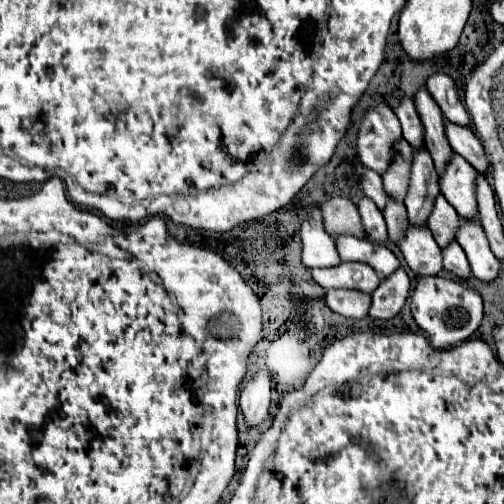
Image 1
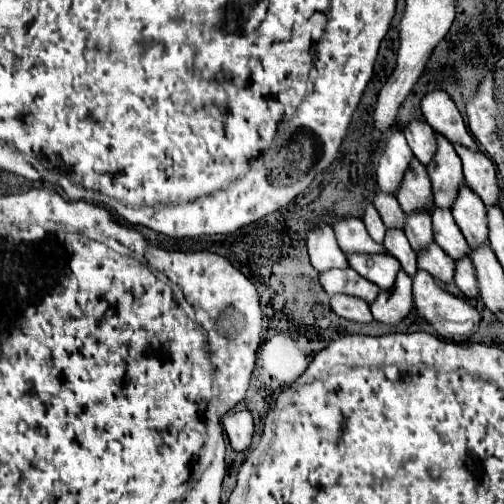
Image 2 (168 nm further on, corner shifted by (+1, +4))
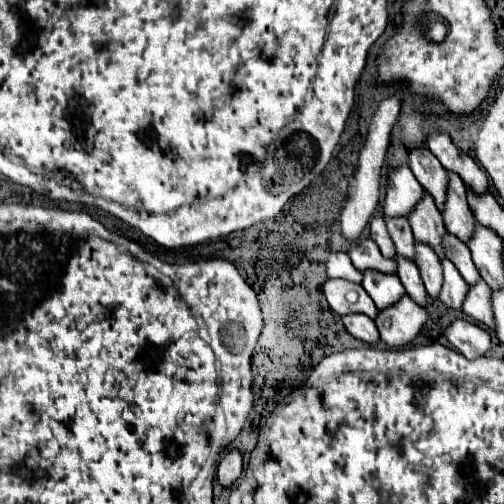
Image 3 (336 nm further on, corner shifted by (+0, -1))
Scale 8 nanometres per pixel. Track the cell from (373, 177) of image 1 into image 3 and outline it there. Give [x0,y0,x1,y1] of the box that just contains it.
[384,215,414,259]

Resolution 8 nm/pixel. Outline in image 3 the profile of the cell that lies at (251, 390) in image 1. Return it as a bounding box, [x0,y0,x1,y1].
[218,449,244,487]

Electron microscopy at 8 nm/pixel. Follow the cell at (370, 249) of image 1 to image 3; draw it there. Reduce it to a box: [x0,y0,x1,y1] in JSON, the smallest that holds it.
[362,271,406,309]

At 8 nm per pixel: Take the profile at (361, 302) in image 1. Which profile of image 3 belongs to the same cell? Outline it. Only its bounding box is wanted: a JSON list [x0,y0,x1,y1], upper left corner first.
[342,315,378,343]

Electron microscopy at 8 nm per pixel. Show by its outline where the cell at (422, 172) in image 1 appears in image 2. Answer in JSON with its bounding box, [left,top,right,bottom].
[405,212,433,252]

